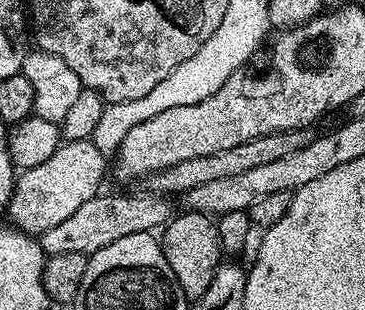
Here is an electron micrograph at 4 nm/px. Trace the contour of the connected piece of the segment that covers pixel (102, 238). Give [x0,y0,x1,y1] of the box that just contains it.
[40,190,172,257]

